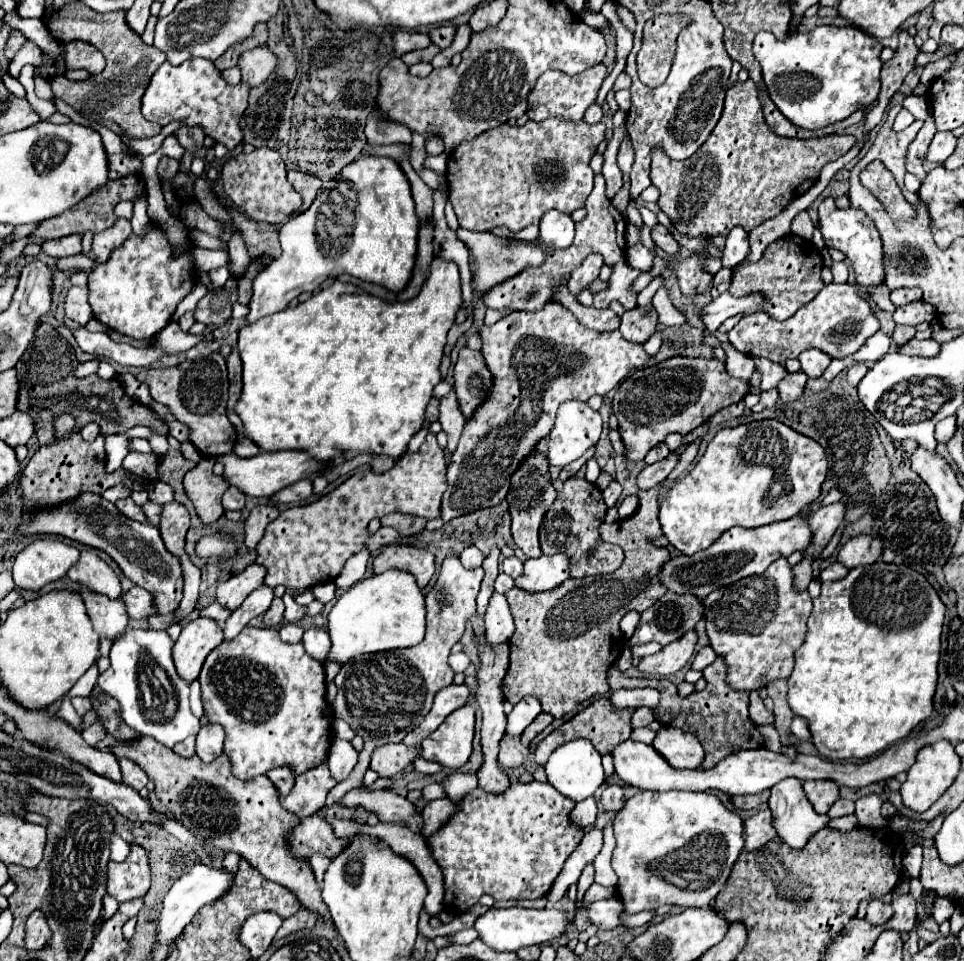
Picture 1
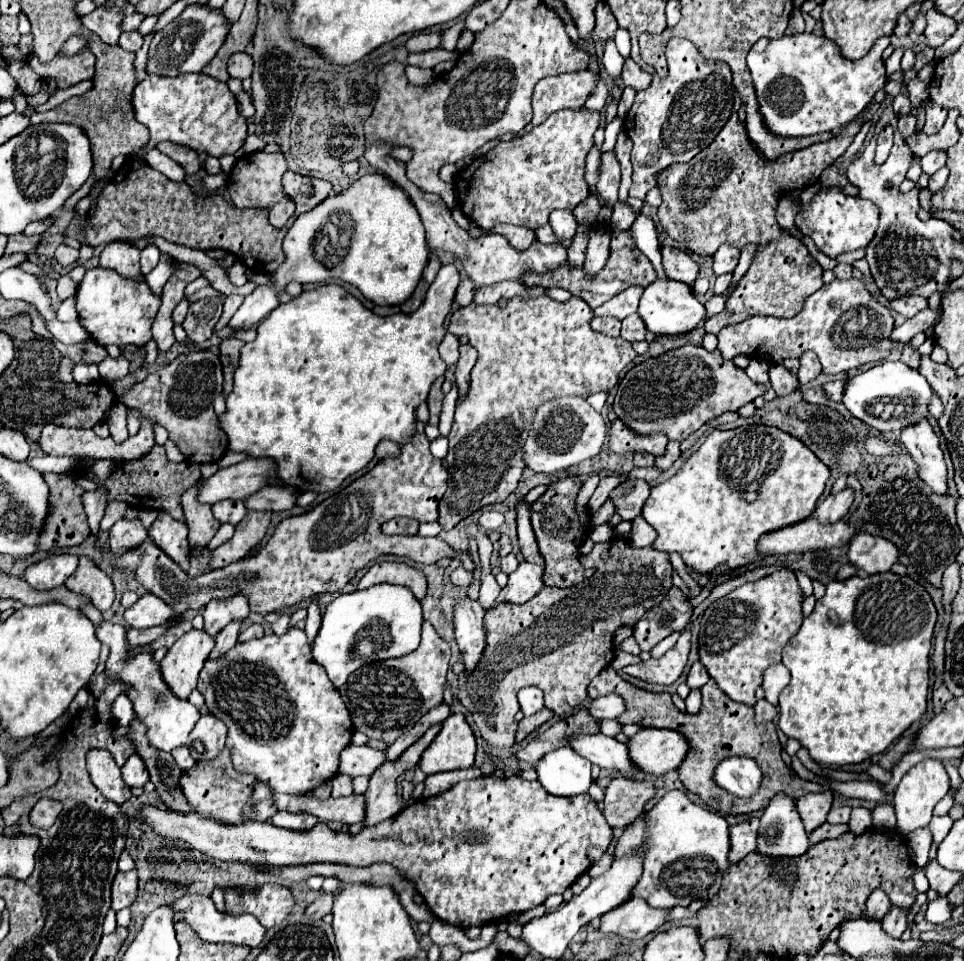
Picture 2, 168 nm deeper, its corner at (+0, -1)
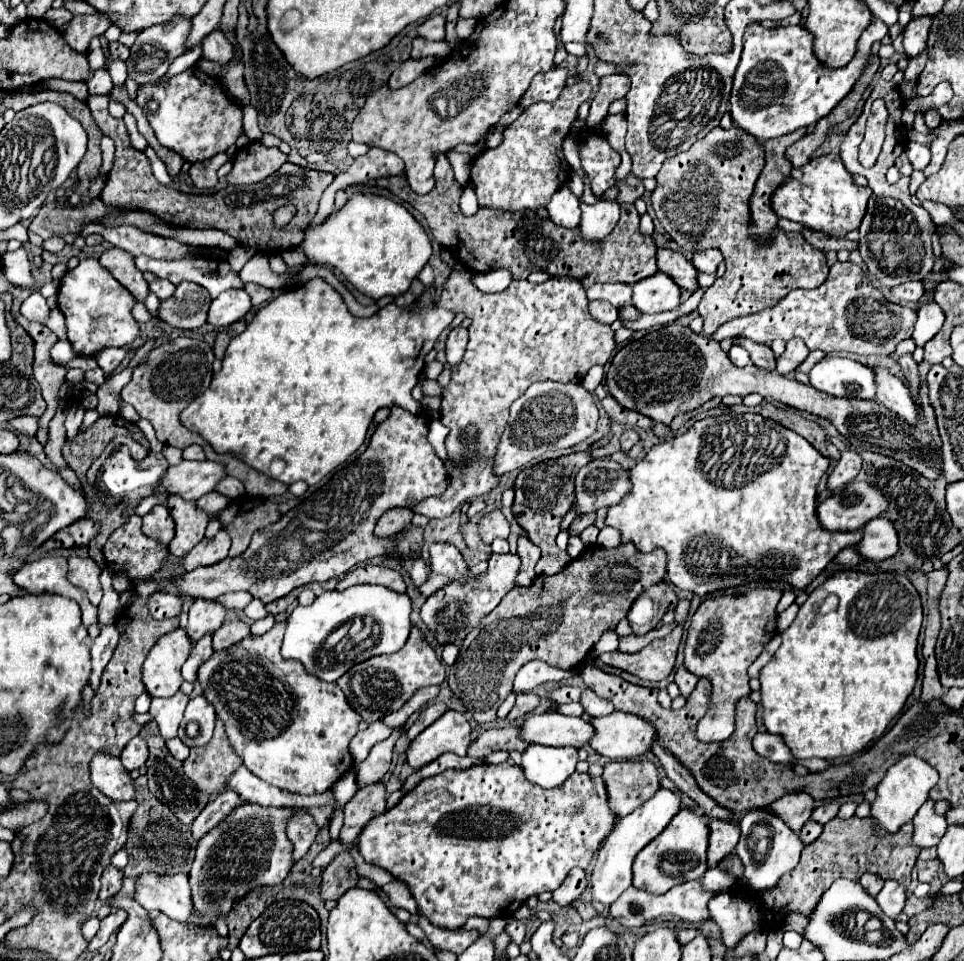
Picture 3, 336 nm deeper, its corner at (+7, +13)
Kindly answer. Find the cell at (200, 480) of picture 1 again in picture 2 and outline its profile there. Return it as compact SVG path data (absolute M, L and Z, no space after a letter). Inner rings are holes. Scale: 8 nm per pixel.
M200 484L190 486L182 494L182 508L184 508L186 524L190 528L188 534L190 546L206 546L220 528L220 522L212 514L212 506L202 504L198 500L198 492L200 492Z

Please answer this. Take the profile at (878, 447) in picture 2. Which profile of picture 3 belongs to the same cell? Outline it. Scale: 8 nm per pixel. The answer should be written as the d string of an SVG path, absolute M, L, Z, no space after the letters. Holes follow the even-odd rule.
M679 322L667 324L661 330L653 330L649 334L645 334L643 338L631 340L627 346L623 346L611 360L611 366L607 370L605 376L605 384L609 386L609 394L625 408L629 410L637 410L643 416L649 416L655 422L661 424L671 424L671 420L687 410L695 410L701 404L705 404L707 400L711 400L713 396L747 396L751 392L761 394L765 400L769 402L781 402L785 406L827 418L845 438L849 438L851 446L857 450L869 450L869 452L877 452L889 458L897 458L899 462L903 462L905 466L917 470L921 476L929 478L929 480L937 480L939 474L943 472L941 466L941 448L935 444L933 436L927 432L925 424L909 424L903 418L899 418L897 414L893 414L889 408L881 406L875 400L861 400L861 398L835 398L829 394L821 394L819 390L813 390L809 384L801 384L797 380L791 380L787 376L781 376L777 372L767 372L761 370L753 364L745 366L745 368L737 368L731 364L731 360L727 358L727 352L719 346L717 340L713 340L711 336L701 336L695 334L691 328L681 326Z

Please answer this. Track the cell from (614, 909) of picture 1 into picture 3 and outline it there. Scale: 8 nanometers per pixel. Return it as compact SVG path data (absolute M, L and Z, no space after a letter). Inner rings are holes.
M691 880L691 882L683 882L679 886L673 886L669 892L655 896L649 894L645 890L637 890L637 888L627 888L609 908L611 916L623 924L625 928L639 928L643 924L649 924L653 920L663 920L663 922L705 922L709 920L709 910L707 910L707 902L715 896L715 892L709 892L701 886L701 880Z

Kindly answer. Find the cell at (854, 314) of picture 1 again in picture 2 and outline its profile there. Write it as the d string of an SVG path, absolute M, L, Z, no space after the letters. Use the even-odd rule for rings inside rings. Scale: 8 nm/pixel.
M834 280L830 284L824 284L818 292L814 292L802 312L798 312L794 318L780 320L780 318L770 318L770 316L752 316L740 324L732 324L720 330L718 334L718 350L726 360L732 360L734 356L748 356L748 358L758 358L766 360L770 364L780 364L786 358L800 358L806 350L812 350L818 354L818 360L822 364L824 374L840 374L848 372L852 368L860 368L868 362L878 362L888 356L892 350L892 342L886 340L890 338L894 318L886 306L876 302L876 298L870 294L866 284L862 280Z

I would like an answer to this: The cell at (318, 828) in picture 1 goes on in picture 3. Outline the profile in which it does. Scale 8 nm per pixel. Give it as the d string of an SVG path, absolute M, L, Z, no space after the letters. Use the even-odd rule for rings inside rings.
M507 762L497 764L497 766L481 764L481 766L467 768L467 770L447 770L445 774L437 774L437 776L427 778L421 784L417 784L415 790L405 794L395 808L379 814L377 818L373 818L373 822L369 822L369 826L365 826L365 830L361 832L361 838L359 838L359 852L365 858L365 862L387 870L389 874L395 876L395 880L401 880L401 882L405 882L409 886L411 896L417 902L417 914L419 916L429 918L429 922L433 926L437 926L437 928L459 930L467 922L467 918L471 918L471 916L511 918L513 912L527 898L539 896L541 892L553 892L555 888L559 888L571 868L575 868L575 866L587 868L589 866L589 862L595 856L595 852L599 850L599 846L605 842L605 838L615 828L615 822L617 822L617 814L609 808L607 786L605 786L603 778L591 778L589 774L573 772L571 778L567 778L567 782L563 782L559 788L545 790L545 788L541 788L537 784L531 784L523 776L523 770L519 766L515 766L515 764L507 764Z

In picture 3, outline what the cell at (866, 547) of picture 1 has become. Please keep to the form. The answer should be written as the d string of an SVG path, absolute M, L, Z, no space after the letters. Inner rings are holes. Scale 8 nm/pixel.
M885 516L875 518L873 522L865 524L865 528L861 528L861 532L863 532L863 540L857 544L857 552L865 560L881 562L881 560L887 560L897 554L897 550L899 550L897 530L895 530L893 522L889 522Z

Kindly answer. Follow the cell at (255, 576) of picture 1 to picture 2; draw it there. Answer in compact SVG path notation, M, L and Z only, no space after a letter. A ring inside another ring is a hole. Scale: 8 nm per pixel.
M238 592L234 596L228 598L214 598L206 604L204 610L204 628L208 634L216 636L226 624L230 624L230 620L244 620L248 618L250 610L248 610L248 596Z

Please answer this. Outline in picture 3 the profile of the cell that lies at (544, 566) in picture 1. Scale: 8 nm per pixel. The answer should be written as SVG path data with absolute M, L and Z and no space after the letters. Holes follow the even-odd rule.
M491 554L487 564L489 568L483 578L477 578L473 582L459 582L459 580L451 582L425 600L421 620L425 622L427 630L435 636L437 644L461 646L465 636L479 626L481 618L485 618L501 602L501 598L513 588L513 578L517 576L519 568L517 554L503 554L503 556Z

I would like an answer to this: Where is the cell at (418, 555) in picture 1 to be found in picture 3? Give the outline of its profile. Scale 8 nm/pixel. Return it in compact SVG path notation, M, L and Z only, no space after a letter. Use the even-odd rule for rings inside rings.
M359 566L359 568L353 568L339 584L337 584L337 590L347 590L351 586L357 586L357 584L381 584L393 592L405 592L405 582L401 578L399 572L391 570L391 568L385 568L385 566Z

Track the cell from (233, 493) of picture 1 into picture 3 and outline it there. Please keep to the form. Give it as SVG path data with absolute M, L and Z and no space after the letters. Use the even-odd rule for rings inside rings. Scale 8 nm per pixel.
M209 492L209 494L203 494L195 504L197 504L199 510L203 510L203 512L207 512L207 514L213 514L213 512L217 512L217 510L223 510L223 508L229 504L229 498L221 496L221 494L217 494L217 492Z

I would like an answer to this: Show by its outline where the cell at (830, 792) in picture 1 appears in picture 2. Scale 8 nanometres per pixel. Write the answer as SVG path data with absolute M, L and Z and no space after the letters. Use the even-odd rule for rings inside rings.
M826 788L824 792L804 794L802 798L796 800L796 808L802 816L806 832L812 832L814 828L818 828L826 822L826 816L832 808L832 800L834 800L834 790L830 790L830 788Z

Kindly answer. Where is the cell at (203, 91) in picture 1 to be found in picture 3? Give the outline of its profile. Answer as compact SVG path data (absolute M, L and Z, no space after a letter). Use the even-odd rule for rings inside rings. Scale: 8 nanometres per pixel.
M197 66L187 68L165 84L139 88L137 102L145 106L149 98L159 104L157 112L147 114L155 138L161 146L181 154L181 158L191 164L211 160L215 154L227 152L227 148L231 148L243 134L243 108L227 98L219 78L203 74Z

